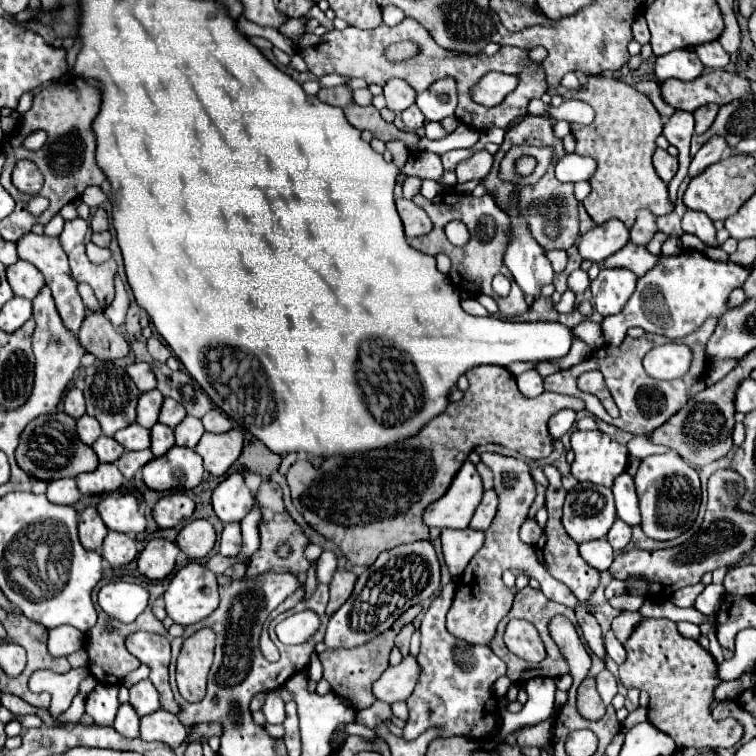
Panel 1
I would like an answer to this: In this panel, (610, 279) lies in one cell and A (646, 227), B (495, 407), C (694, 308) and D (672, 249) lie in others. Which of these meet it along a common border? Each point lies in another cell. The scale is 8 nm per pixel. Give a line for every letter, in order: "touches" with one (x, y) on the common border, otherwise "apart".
A: apart
B: apart
C: touches (626, 302)
D: apart

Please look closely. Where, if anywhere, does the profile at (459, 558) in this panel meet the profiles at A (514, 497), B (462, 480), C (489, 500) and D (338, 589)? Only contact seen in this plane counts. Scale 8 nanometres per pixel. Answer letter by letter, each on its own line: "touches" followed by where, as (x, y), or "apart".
A: touches (472, 557)
B: touches (455, 528)
C: touches (476, 529)
D: apart

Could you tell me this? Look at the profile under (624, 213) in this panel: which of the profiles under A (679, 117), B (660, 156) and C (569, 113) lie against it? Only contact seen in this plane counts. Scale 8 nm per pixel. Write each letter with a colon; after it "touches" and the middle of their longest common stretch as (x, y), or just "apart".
A: touches (668, 194)
B: touches (654, 168)
C: touches (588, 105)

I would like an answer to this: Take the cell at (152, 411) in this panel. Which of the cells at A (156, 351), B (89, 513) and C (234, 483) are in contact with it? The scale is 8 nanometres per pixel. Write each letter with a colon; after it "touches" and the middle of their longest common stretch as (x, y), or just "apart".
A: apart
B: apart
C: apart

